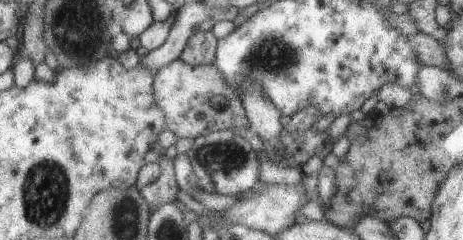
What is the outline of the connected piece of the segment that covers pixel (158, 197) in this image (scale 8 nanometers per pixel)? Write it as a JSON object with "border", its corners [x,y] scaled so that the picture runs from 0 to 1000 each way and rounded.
{"border":[[[356,650],[352,675],[343,675],[343,683],[352,692],[352,721],[356,721],[352,742],[333,767],[313,775],[307,808],[326,854],[352,863],[363,846],[374,846],[374,833],[387,829],[387,800],[393,788],[384,758],[376,671]]]}

